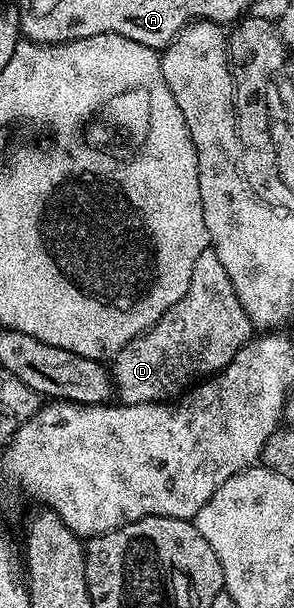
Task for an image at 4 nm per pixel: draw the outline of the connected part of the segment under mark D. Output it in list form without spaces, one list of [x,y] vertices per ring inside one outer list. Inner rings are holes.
[[[207,249],[196,257],[188,293],[160,317],[155,327],[113,356],[112,378],[117,398],[126,405],[177,400],[199,381],[228,366],[251,338],[250,318],[236,297],[236,289],[232,289],[228,272],[220,263],[220,257]]]

